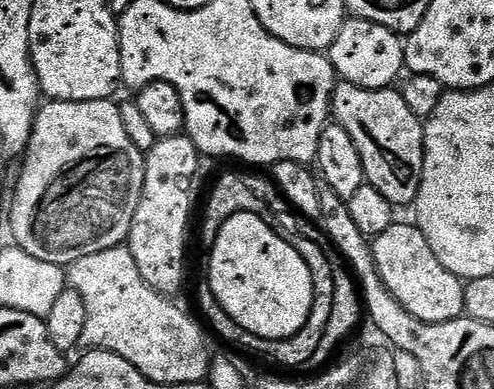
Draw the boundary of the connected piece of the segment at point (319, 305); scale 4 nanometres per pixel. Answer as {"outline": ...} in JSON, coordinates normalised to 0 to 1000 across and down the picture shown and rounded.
{"outline":[[[595,607],[591,625],[597,645],[605,645],[605,656],[621,676],[621,686],[634,710],[634,787],[630,789],[630,810],[621,820],[621,830],[613,830],[609,848],[597,861],[583,866],[579,877],[508,871],[508,859],[500,848],[484,843],[455,807],[451,789],[431,766],[431,751],[425,743],[407,738],[407,746],[399,753],[399,794],[407,802],[409,817],[405,815],[405,823],[417,838],[423,833],[460,884],[474,887],[476,895],[490,897],[492,905],[506,907],[512,918],[530,918],[532,925],[547,928],[553,938],[571,938],[577,946],[571,951],[577,954],[601,954],[607,938],[628,936],[634,928],[634,913],[654,866],[662,820],[670,815],[670,779],[678,753],[678,738],[670,730],[670,707],[678,699],[678,686],[666,676],[664,656],[626,609]]]}

